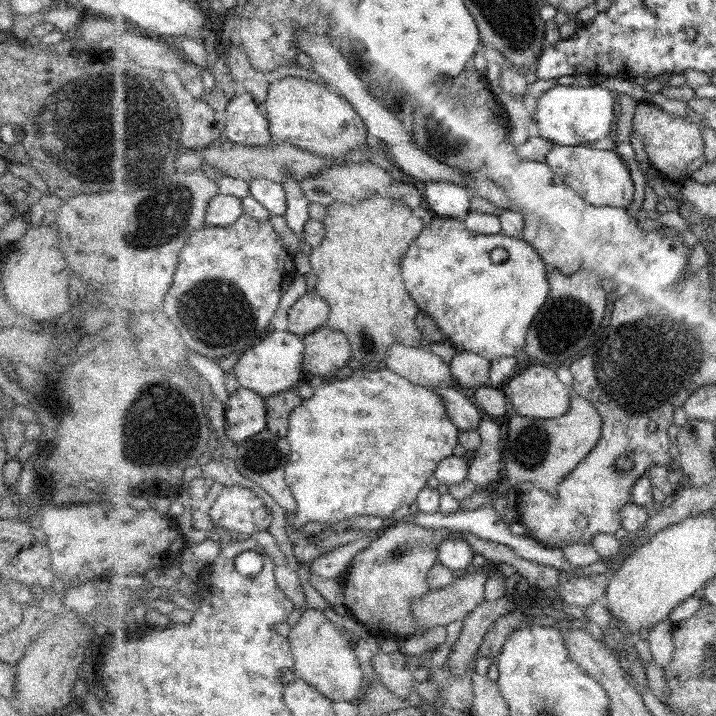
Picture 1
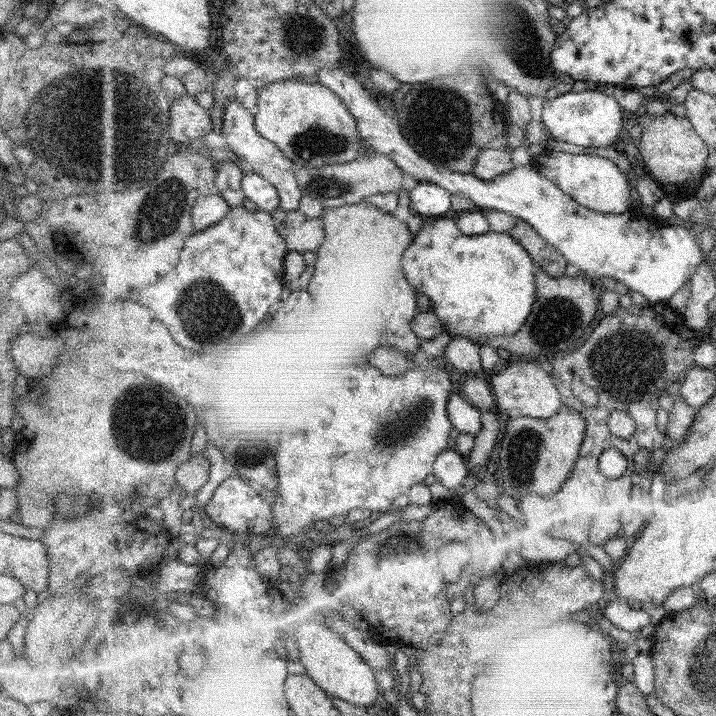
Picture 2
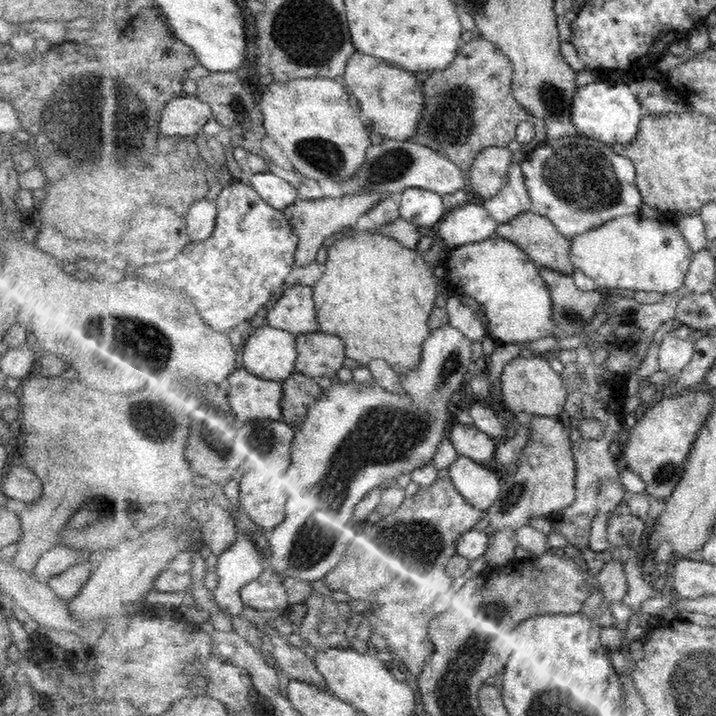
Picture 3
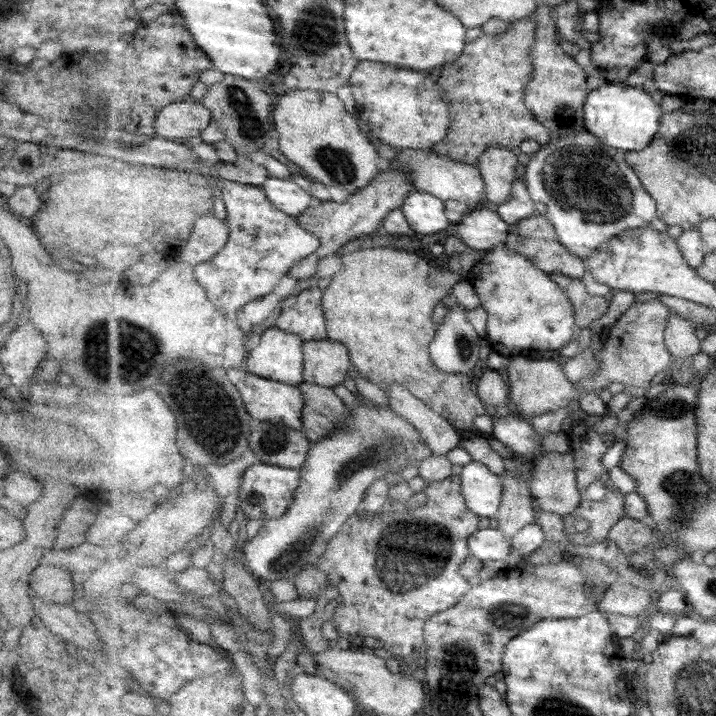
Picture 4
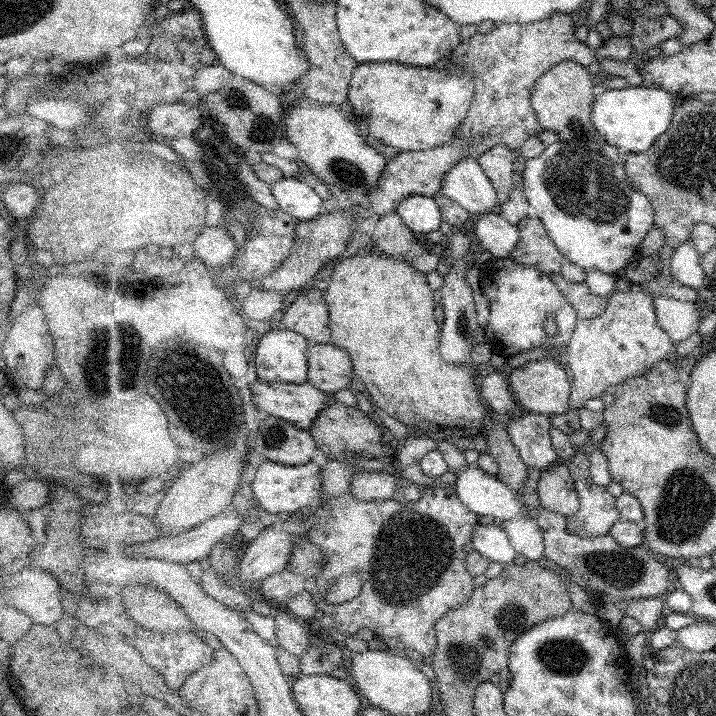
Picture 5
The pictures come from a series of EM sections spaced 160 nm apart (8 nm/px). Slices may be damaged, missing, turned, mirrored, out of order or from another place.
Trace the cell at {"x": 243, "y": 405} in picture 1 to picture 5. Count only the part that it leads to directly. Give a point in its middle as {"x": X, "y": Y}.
{"x": 300, "y": 403}

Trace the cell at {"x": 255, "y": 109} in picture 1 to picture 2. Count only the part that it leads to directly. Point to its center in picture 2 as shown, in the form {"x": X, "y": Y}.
{"x": 240, "y": 131}

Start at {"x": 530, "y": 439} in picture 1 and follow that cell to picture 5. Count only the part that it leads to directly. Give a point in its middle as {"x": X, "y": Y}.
{"x": 558, "y": 491}

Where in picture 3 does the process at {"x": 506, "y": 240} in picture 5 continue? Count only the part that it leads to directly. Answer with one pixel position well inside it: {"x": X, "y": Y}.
{"x": 471, "y": 224}

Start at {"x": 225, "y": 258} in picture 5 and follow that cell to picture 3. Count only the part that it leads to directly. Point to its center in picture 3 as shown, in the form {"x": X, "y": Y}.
{"x": 202, "y": 217}

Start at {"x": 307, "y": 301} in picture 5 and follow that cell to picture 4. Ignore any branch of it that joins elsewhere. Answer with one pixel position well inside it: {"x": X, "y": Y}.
{"x": 307, "y": 318}

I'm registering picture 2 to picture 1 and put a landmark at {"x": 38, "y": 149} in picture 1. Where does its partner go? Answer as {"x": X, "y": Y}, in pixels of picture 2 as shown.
{"x": 27, "y": 146}

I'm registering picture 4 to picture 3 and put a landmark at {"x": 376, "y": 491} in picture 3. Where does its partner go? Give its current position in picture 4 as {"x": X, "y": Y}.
{"x": 382, "y": 495}

